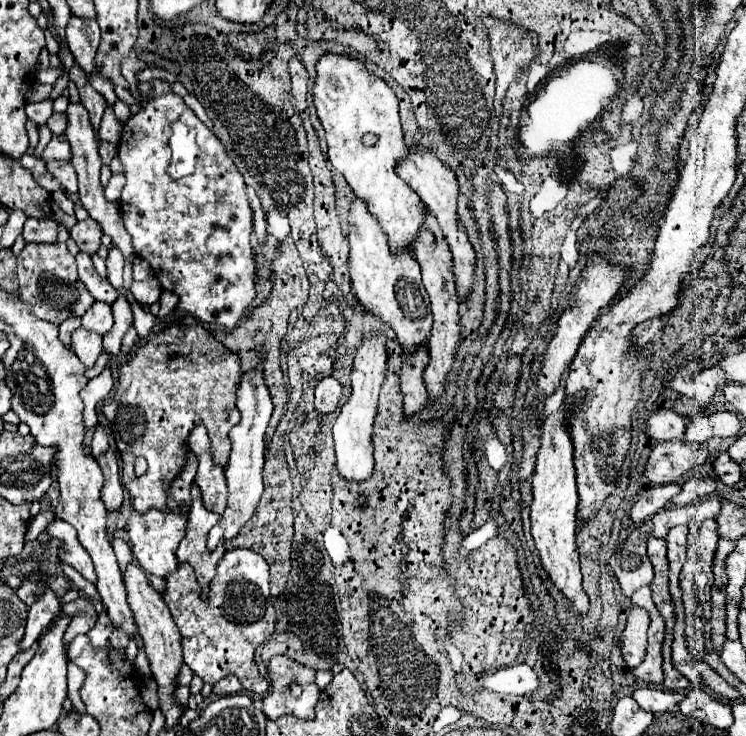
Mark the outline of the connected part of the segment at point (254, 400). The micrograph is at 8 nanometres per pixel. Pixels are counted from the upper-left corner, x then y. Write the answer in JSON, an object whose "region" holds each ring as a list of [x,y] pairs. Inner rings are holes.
{"region":[[[259,362],[253,370],[249,370],[241,376],[239,390],[237,390],[237,408],[241,412],[241,420],[237,426],[233,426],[229,430],[231,456],[225,466],[229,500],[227,500],[227,508],[225,508],[221,520],[217,522],[219,526],[213,526],[209,532],[209,540],[207,540],[209,550],[213,550],[221,540],[235,538],[235,532],[239,532],[243,522],[247,522],[247,518],[251,518],[251,514],[255,512],[255,506],[259,504],[259,498],[263,494],[261,472],[263,472],[263,460],[265,460],[265,428],[267,428],[271,412],[273,412],[271,396],[269,396],[265,378],[263,378],[263,362]]]}

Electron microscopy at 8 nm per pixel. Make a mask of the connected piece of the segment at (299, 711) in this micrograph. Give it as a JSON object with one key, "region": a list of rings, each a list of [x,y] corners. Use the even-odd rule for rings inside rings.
{"region":[[[275,656],[269,662],[269,678],[271,678],[271,692],[263,700],[263,714],[269,720],[275,720],[283,714],[295,714],[297,718],[311,720],[315,718],[315,702],[319,700],[319,688],[315,686],[315,670],[293,662],[287,656]]]}

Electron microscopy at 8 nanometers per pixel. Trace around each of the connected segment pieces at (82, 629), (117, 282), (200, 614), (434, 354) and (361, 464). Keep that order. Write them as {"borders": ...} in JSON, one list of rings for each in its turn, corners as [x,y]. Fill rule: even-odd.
{"borders":[[[[77,598],[75,602],[63,604],[63,614],[71,616],[71,624],[65,632],[63,640],[68,645],[77,634],[87,634],[89,628],[96,623],[97,612],[87,598]]],[[[111,248],[109,250],[109,258],[107,258],[107,270],[109,270],[109,282],[117,288],[117,290],[125,290],[123,284],[123,254],[119,252],[119,248]]],[[[247,548],[227,550],[217,564],[217,574],[211,580],[211,590],[209,590],[207,598],[201,598],[201,590],[195,580],[193,568],[189,564],[179,562],[177,570],[169,572],[165,576],[163,600],[169,606],[169,612],[183,636],[183,640],[181,640],[183,662],[193,670],[193,674],[203,678],[203,682],[207,682],[207,684],[217,684],[221,678],[233,674],[239,678],[241,686],[247,692],[265,694],[269,690],[269,680],[265,680],[259,674],[257,664],[253,660],[257,646],[275,632],[275,624],[277,624],[277,616],[275,616],[273,604],[271,604],[271,592],[269,592],[269,566],[261,554],[255,554],[253,550],[247,550]]],[[[423,206],[425,210],[425,218],[423,224],[417,232],[417,238],[413,240],[413,256],[421,266],[421,274],[423,274],[423,286],[429,294],[431,300],[431,312],[433,312],[433,328],[431,328],[431,336],[429,336],[429,364],[423,370],[423,378],[427,384],[427,392],[429,398],[435,400],[439,398],[439,394],[443,394],[445,384],[447,384],[447,374],[453,366],[455,360],[455,350],[459,344],[459,296],[455,290],[455,276],[451,274],[451,252],[447,250],[447,242],[439,230],[439,224],[435,222],[435,216],[429,214],[429,210]]],[[[373,334],[369,340],[361,340],[355,350],[355,360],[351,366],[351,394],[347,402],[341,406],[341,414],[333,424],[335,438],[335,454],[337,454],[337,470],[345,480],[367,480],[373,472],[373,420],[377,414],[377,398],[385,378],[385,362],[387,362],[387,346],[385,336]]]]}

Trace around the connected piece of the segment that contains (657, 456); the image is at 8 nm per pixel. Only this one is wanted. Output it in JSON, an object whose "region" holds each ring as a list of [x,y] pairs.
{"region":[[[683,440],[659,442],[647,458],[645,476],[653,484],[669,484],[677,482],[687,470],[701,462],[705,462],[705,456],[695,444],[687,444]]]}

